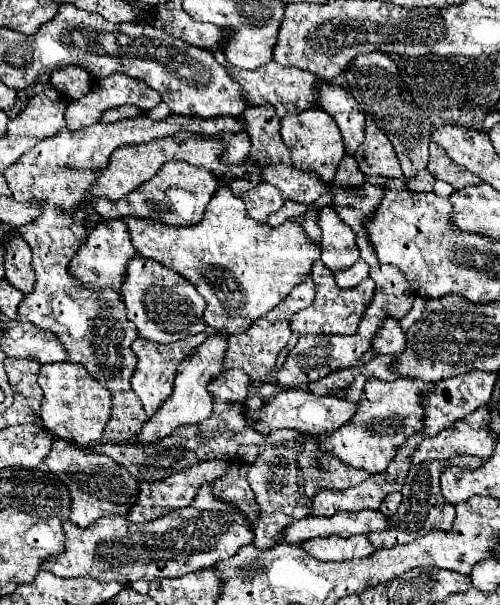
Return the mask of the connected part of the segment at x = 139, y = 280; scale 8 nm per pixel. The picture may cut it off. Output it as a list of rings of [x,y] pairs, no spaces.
[[[135,256],[131,262],[127,262],[125,270],[127,274],[121,286],[121,294],[127,306],[127,318],[137,326],[141,338],[161,344],[173,344],[205,330],[205,300],[189,280],[143,256]]]

